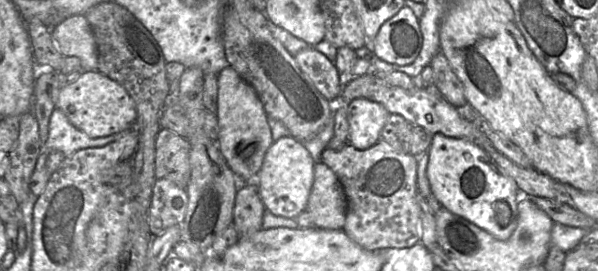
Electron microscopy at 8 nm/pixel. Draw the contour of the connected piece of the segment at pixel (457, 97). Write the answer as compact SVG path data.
M441 51L432 58L430 66L433 71L433 84L437 91L455 107L467 104L463 84L454 74Z

